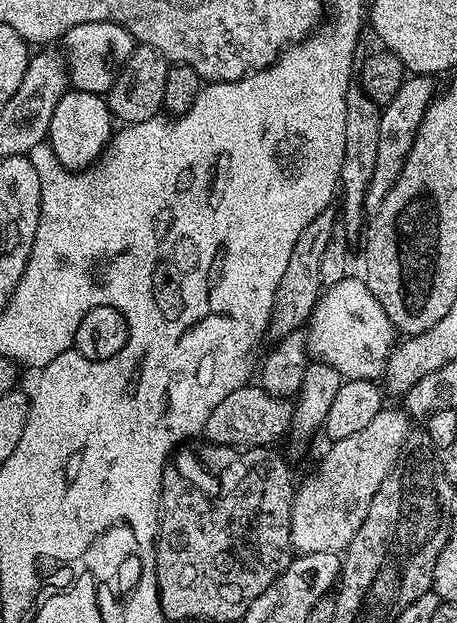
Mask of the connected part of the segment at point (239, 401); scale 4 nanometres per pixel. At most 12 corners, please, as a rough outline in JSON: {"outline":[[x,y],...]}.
{"outline":[[258,383],[237,387],[209,415],[212,445],[271,447],[293,405]]}

